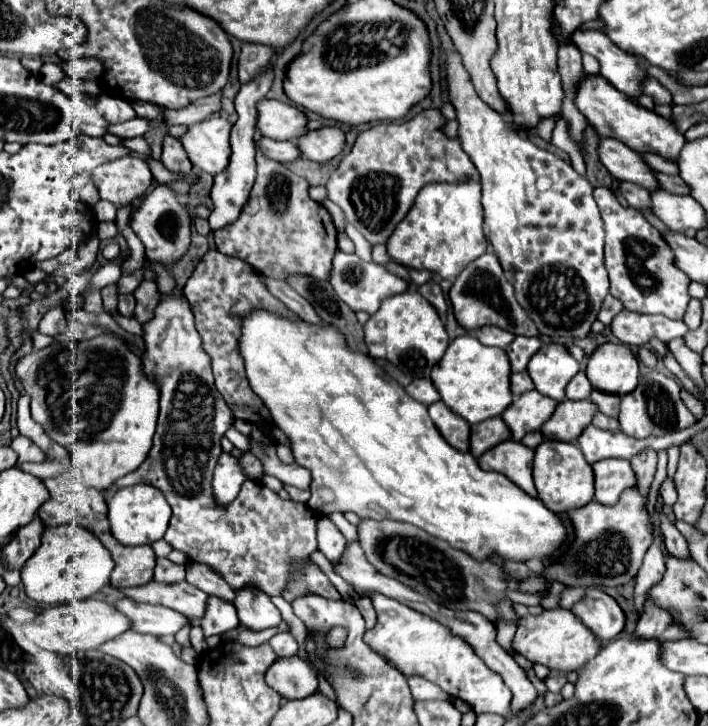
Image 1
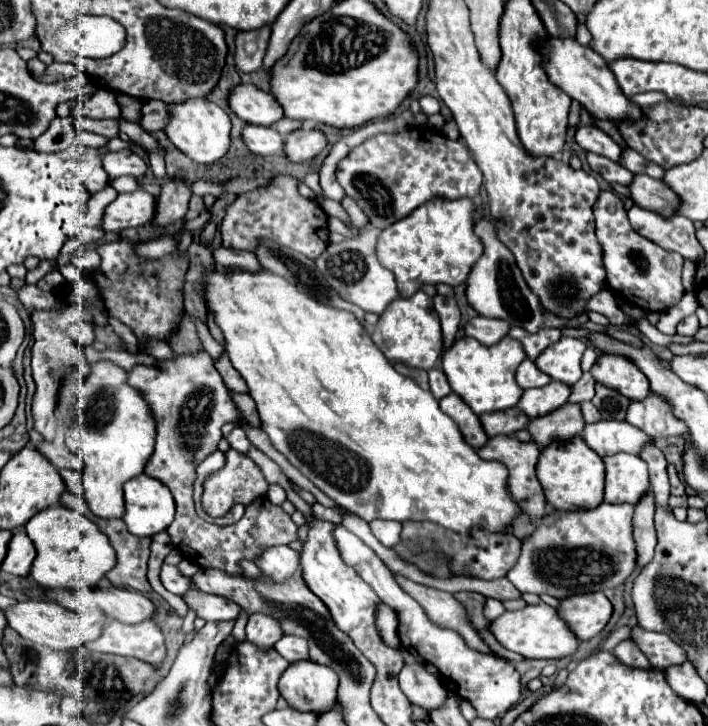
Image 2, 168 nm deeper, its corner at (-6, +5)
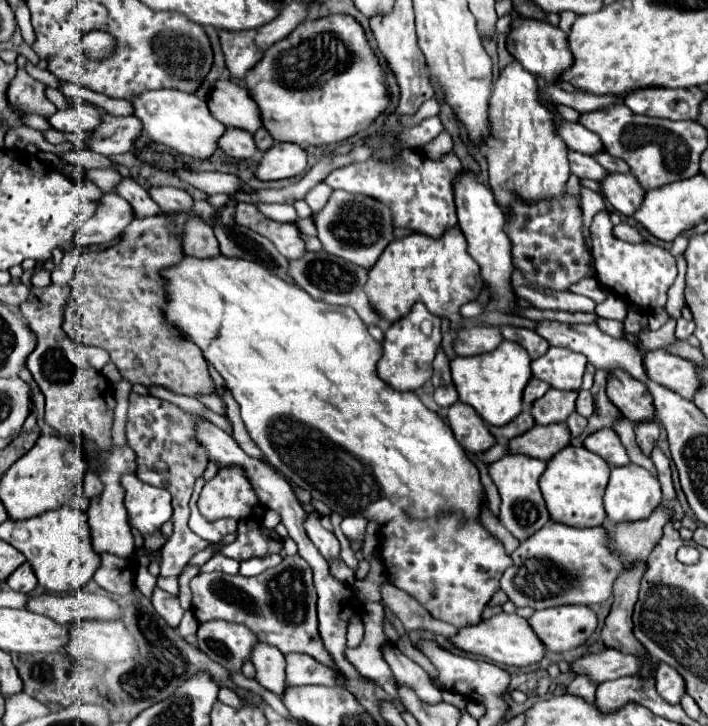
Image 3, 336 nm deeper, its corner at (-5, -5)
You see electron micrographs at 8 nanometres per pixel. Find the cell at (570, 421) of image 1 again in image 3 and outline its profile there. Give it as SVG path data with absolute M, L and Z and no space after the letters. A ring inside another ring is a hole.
M567 424L533 426L529 432L509 440L509 452L549 460L559 450L569 446L569 440L571 440L571 434L569 434Z

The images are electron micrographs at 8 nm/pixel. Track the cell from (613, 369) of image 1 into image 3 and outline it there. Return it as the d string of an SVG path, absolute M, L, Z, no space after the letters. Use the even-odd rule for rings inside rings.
M611 372L607 378L607 396L619 408L619 412L631 420L653 420L653 396L647 386L639 380L633 380L627 372Z

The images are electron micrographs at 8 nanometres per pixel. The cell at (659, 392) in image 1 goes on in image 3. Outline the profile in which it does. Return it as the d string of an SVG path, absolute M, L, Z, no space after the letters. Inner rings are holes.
M639 422L635 424L635 434L637 434L639 448L649 456L659 440L659 426L655 422Z

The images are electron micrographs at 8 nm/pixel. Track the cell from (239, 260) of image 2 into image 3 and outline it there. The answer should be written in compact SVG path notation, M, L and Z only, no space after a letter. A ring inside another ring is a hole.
M191 214L191 218L185 222L181 242L183 242L183 250L189 256L211 258L211 256L219 254L217 240L213 236L211 226L207 222L203 222L201 216L197 216L197 214Z

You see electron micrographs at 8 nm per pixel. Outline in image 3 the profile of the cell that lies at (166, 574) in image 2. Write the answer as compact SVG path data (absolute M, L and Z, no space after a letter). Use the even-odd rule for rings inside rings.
M155 588L153 596L151 596L151 604L155 608L155 612L171 626L171 628L177 628L181 618L183 618L183 608L179 606L179 600L177 596L171 596L167 594L165 590L161 588Z

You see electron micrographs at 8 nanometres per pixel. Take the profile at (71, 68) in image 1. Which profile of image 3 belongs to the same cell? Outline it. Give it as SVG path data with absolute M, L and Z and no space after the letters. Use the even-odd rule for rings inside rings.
M23 68L17 70L17 76L13 80L13 84L9 84L9 94L5 92L5 96L9 96L9 104L13 104L13 108L21 108L21 112L33 112L33 114L41 114L41 116L52 116L57 108L45 96L45 86L37 80L33 80Z

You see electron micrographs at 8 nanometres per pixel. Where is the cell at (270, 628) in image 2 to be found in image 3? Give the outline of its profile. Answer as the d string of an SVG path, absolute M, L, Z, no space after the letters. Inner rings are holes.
M259 642L251 652L251 662L257 670L257 682L265 690L283 696L283 692L287 690L285 656L277 648Z

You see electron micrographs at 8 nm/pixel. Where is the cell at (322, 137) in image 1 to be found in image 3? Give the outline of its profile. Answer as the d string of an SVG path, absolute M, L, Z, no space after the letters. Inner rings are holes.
M345 14L305 20L285 40L273 44L259 60L259 64L255 64L245 74L243 80L253 100L257 100L263 128L267 128L269 136L275 140L275 144L263 154L261 162L253 172L259 180L281 180L303 174L307 168L307 154L303 148L345 142L347 138L365 130L389 106L385 74L377 62L377 56L369 48L369 42L359 22Z

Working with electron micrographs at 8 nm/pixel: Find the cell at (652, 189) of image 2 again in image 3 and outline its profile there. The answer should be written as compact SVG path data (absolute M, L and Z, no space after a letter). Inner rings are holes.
M607 174L605 180L599 180L599 186L601 186L601 196L621 214L625 216L631 216L643 202L643 188L637 184L637 180L631 176L631 174Z

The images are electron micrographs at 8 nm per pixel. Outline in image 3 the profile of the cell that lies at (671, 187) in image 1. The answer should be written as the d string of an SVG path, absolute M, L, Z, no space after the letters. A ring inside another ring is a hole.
M599 152L597 156L593 156L607 172L629 172L629 166L623 162L623 160L619 160L619 158L613 158L613 156L609 156L607 152Z

